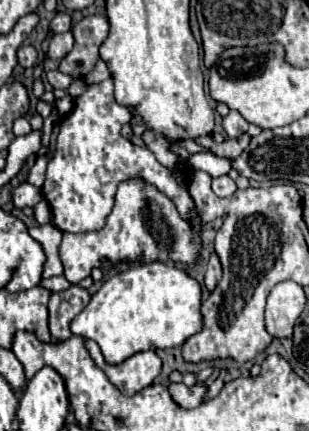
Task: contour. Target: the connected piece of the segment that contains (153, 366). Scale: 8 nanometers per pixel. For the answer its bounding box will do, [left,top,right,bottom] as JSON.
[84,339,162,395]

